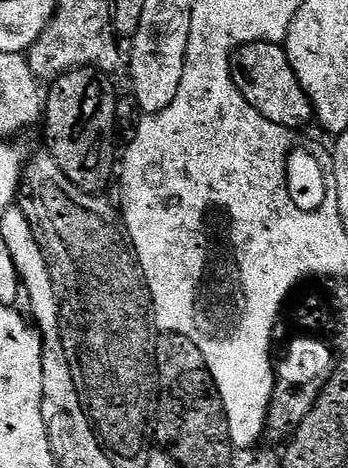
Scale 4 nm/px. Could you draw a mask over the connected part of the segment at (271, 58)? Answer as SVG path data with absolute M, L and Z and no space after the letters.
M251 40L250 43L234 48L230 53L230 77L244 99L257 112L264 114L264 118L268 118L273 124L280 125L281 128L287 130L302 128L309 120L315 119L314 108L310 104L310 99L306 97L306 91L300 86L300 82L290 65L290 60L286 57L286 49L281 43L269 40Z

